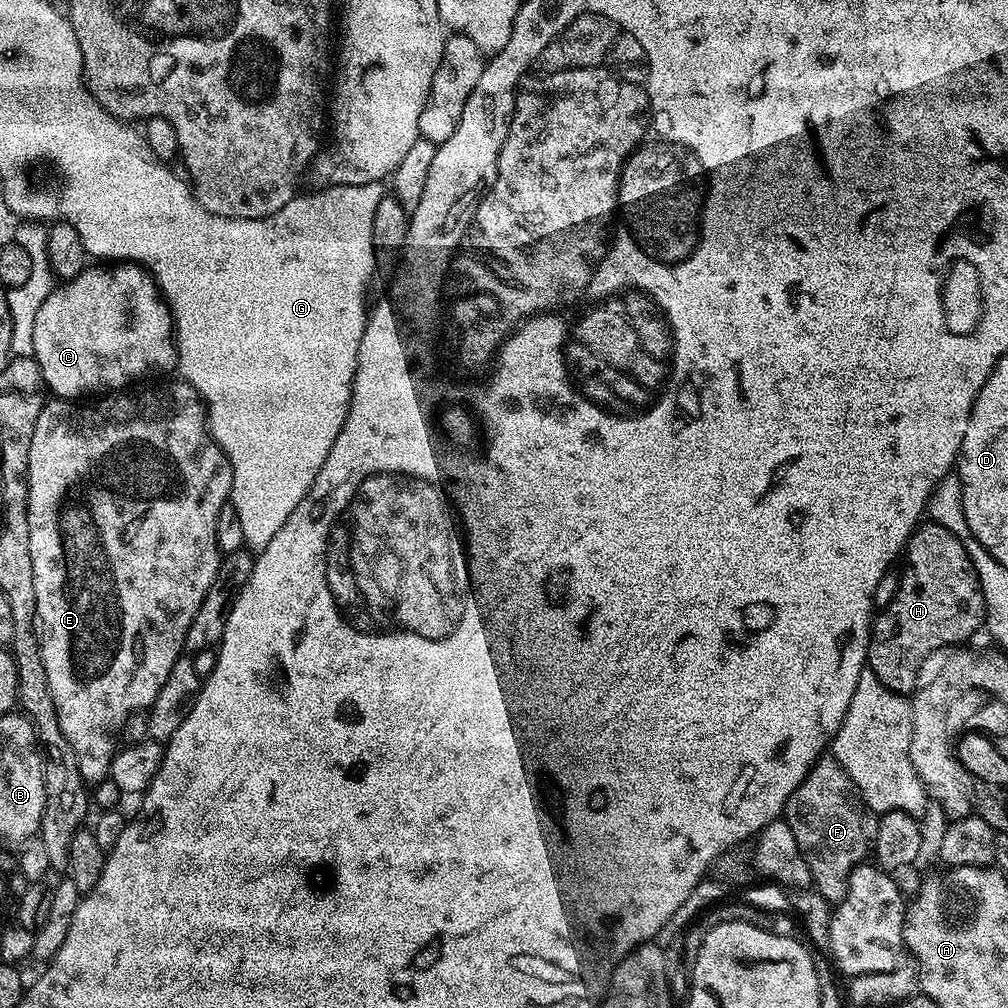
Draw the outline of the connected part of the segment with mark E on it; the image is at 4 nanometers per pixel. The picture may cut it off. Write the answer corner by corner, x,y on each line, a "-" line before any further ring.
185,379
175,380
168,388
156,388
156,392
140,392
140,396
119,396
105,400
104,404
94,408
76,408
66,404
47,404
38,414
38,422
34,426
34,438
30,442
30,470
28,471
28,517
30,518
30,562
34,562
34,594
36,595
36,618
38,621
38,639
42,666
46,666
46,678
50,678
50,694
54,694
54,706
58,714
58,726
62,726
62,734
66,742
74,750
74,758
78,762
78,770
82,770
82,778
89,785
95,786
102,780
109,779
112,771
112,759
118,751
116,735
124,728
124,723
131,718
132,712
143,713
151,708
152,703
159,696
159,691
170,675
174,662
178,662
185,651
184,639
186,630
190,630
190,622
194,622
194,614
198,614
198,606
202,606
202,598
206,598
206,590
214,582
220,569
222,553
216,541
216,527
218,526
218,510
229,503
232,495
232,467
228,456
220,445
216,443
208,426
208,410
204,399
194,390
194,386

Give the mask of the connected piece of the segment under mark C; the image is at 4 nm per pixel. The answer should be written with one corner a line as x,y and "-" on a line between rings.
112,262
107,266
100,266
104,268
95,268
95,266
89,266
85,268
82,274
78,274
73,280
63,281
59,286
53,287
52,293
46,298
46,302
42,302
42,307
38,310
38,319
34,322
34,350
32,356
38,362
38,366
42,370
42,378
44,379
45,389
53,397
66,395
67,397
75,397
80,393
80,389
84,388
105,388
105,386
119,386
124,384
124,380
132,380
132,376
140,376
140,372
152,372
152,368
168,368
168,364
178,364
178,353
176,351
176,338
175,336
168,340
168,333
174,330
172,323
172,312
168,309
168,301
164,299
160,288
156,285
156,280
152,276
152,273
147,268
135,263
135,262

